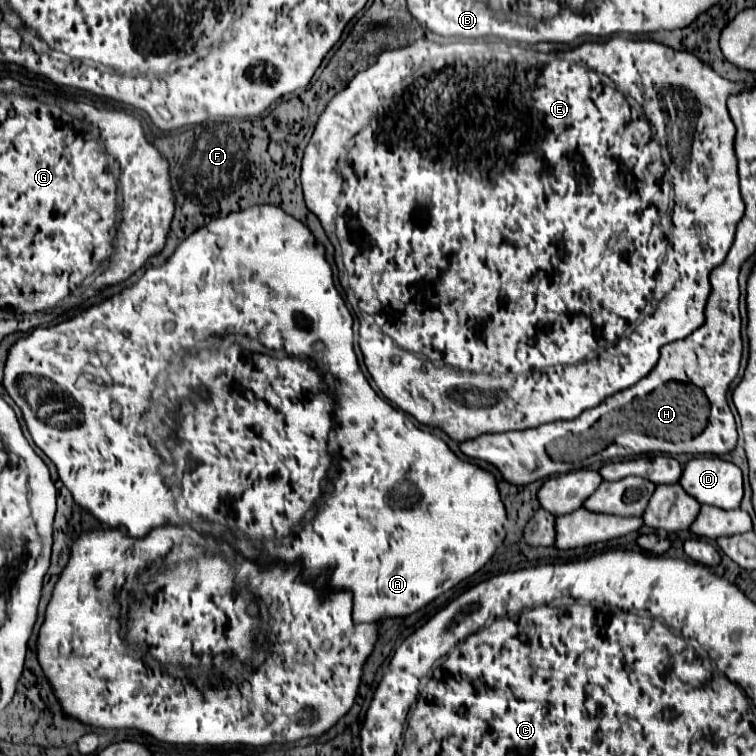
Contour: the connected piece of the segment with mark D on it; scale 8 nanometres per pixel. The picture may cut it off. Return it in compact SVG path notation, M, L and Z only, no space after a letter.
M721 457L691 459L685 465L679 483L703 505L737 509L743 499L741 469Z

